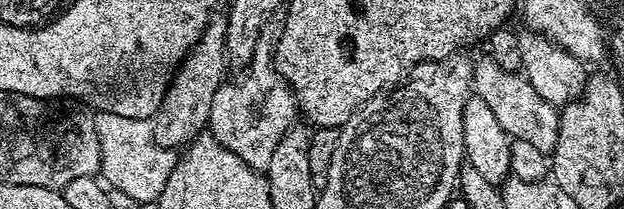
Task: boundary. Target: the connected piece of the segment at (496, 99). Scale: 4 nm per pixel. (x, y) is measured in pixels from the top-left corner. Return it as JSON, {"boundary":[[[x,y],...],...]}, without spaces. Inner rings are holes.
{"boundary":[[[494,61],[486,62],[475,63],[474,94],[479,95],[489,109],[493,109],[501,129],[508,131],[512,140],[529,141],[543,152],[554,152],[559,136],[560,112],[539,96],[526,75],[519,71],[505,71]]]}

